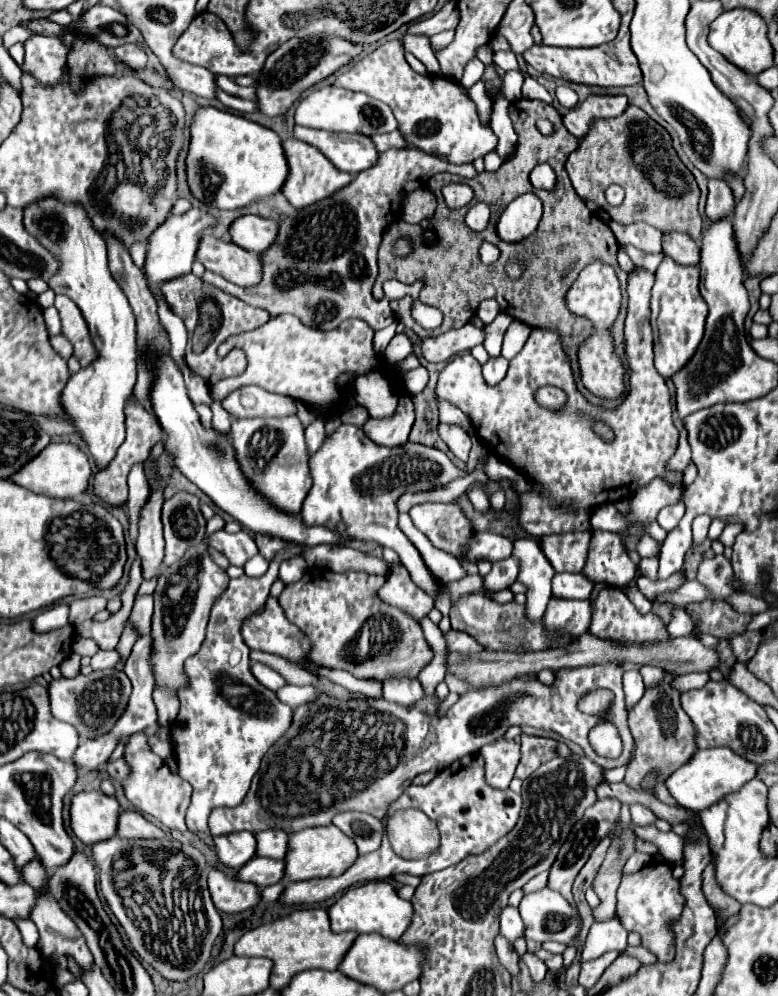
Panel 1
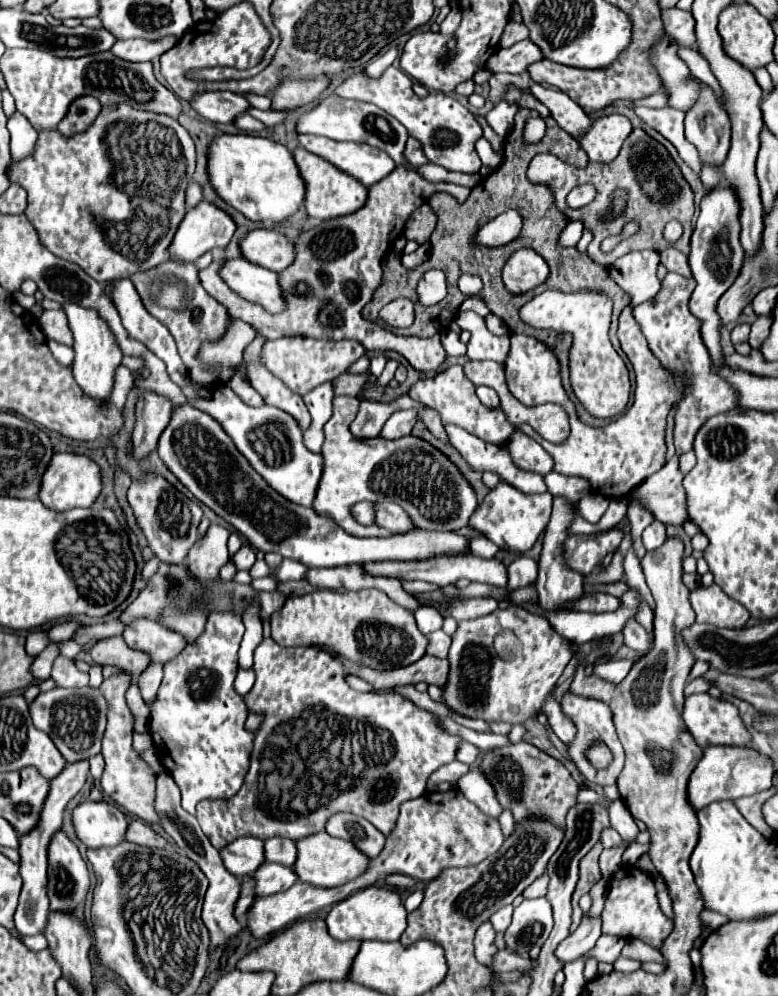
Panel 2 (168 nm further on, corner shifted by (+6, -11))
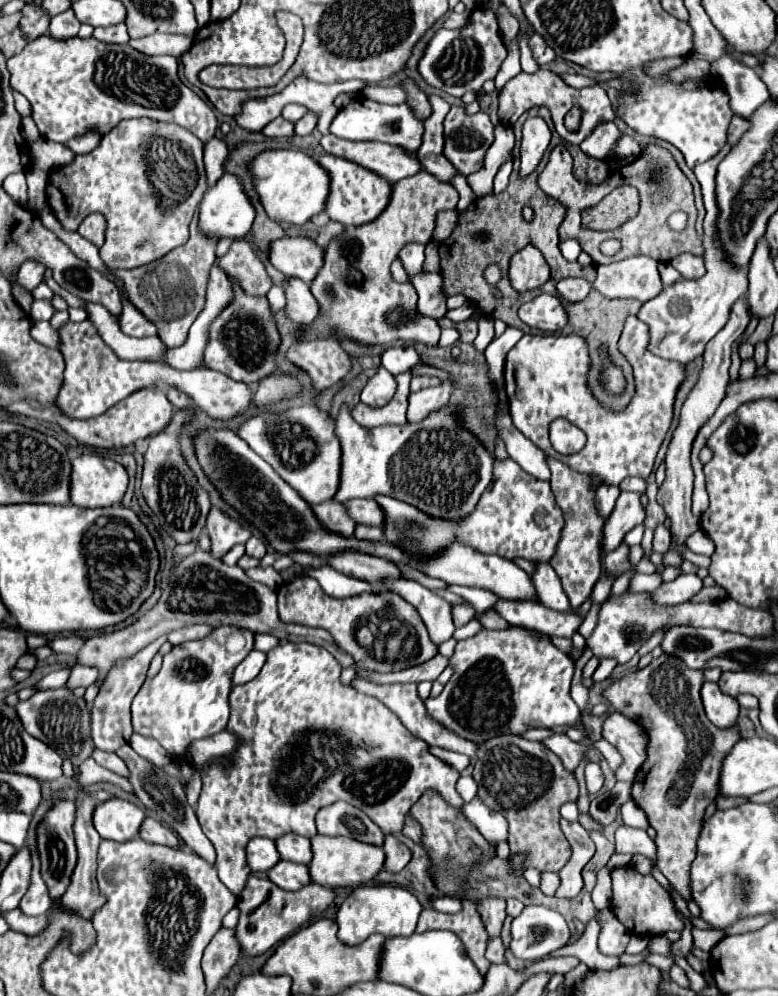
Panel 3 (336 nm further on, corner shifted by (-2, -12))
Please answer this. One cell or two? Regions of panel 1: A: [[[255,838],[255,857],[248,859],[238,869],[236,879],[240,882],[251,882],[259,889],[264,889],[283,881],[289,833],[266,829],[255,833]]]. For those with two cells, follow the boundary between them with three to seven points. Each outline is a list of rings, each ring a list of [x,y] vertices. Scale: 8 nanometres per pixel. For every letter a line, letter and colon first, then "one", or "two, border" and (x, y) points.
A: two, border (255, 856), (270, 857), (284, 859)

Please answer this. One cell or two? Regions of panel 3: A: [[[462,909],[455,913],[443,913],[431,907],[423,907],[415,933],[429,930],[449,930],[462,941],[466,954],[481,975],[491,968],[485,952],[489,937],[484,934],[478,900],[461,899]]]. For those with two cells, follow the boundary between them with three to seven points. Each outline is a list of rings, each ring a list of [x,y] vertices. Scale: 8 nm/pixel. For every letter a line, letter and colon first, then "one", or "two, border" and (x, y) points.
A: one

